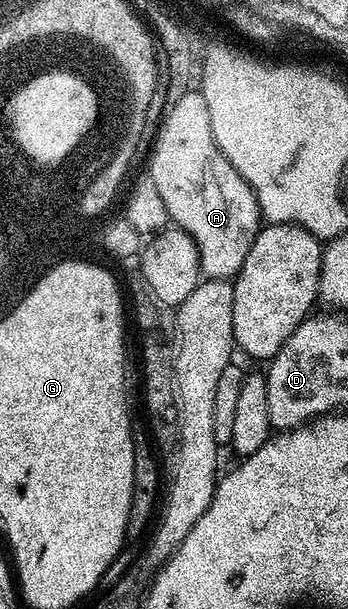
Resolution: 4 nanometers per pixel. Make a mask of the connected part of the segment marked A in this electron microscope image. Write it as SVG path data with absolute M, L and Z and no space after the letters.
M187 92L175 99L155 131L150 146L152 163L147 177L162 196L162 210L194 240L205 279L235 279L246 252L262 229L260 209L246 180L224 159L210 128L210 112L203 93Z

